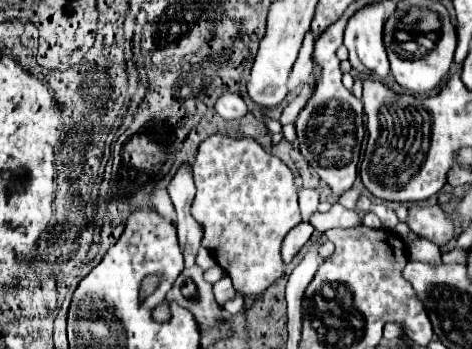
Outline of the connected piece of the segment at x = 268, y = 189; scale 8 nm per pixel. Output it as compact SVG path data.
M209 135L201 143L201 151L197 153L197 159L193 163L193 179L197 185L197 195L191 205L191 215L203 225L201 245L213 253L217 265L233 279L233 287L237 293L247 295L265 291L275 279L283 275L283 237L289 233L291 227L303 221L297 205L295 175L281 159L267 153L251 137L233 139L227 135Z

